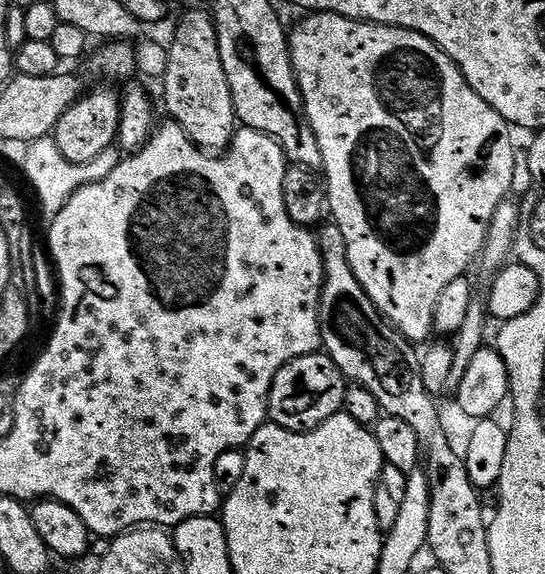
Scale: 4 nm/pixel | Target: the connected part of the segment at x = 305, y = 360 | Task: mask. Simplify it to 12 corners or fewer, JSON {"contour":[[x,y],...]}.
{"contour":[[323,352],[294,356],[267,417],[309,430],[344,404],[344,374]]}

